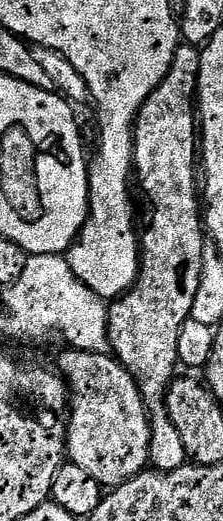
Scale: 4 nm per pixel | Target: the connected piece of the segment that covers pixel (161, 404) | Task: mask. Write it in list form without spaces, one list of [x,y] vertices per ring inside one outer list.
[[[186,43],[180,44],[178,51],[173,55],[171,69],[165,75],[165,79],[145,99],[145,103],[139,108],[139,116],[135,119],[135,155],[133,158],[133,173],[137,178],[137,189],[143,192],[147,202],[143,205],[143,213],[147,216],[147,230],[142,230],[139,238],[139,273],[135,277],[135,284],[123,294],[122,297],[110,302],[108,315],[108,337],[111,343],[113,356],[128,373],[135,379],[144,401],[147,402],[147,415],[151,419],[151,460],[150,464],[160,473],[177,471],[182,465],[188,464],[185,443],[181,443],[181,434],[167,414],[167,389],[177,376],[180,368],[179,356],[177,355],[177,334],[181,331],[181,323],[191,318],[193,311],[193,299],[197,299],[197,287],[201,287],[201,263],[203,262],[203,246],[205,244],[205,217],[201,212],[201,189],[197,184],[197,94],[199,92],[199,54],[196,46]]]

